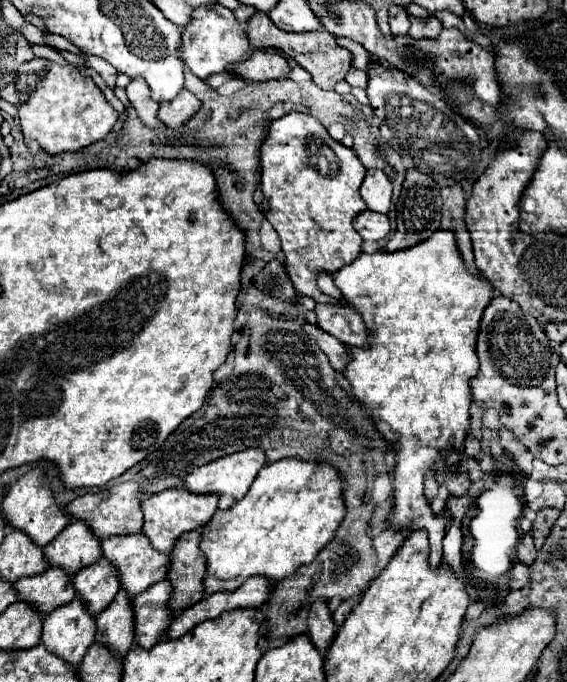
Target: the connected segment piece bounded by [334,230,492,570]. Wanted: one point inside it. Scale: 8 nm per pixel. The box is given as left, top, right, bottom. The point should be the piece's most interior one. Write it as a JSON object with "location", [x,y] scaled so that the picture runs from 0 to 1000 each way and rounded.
{"location":[743,452]}

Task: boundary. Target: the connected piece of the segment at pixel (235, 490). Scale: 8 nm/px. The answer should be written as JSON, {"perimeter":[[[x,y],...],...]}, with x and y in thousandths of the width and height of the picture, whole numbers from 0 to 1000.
{"perimeter":[[[441,657],[430,663],[416,663],[416,666],[402,666],[381,677],[370,677],[367,683],[346,686],[325,707],[325,713],[339,721],[339,724],[381,724],[388,727],[384,736],[384,748],[402,748],[409,745],[420,733],[430,730],[430,724],[437,721],[441,710],[448,707],[451,695],[459,692],[459,686],[469,680],[469,669],[466,660],[459,657]]]}

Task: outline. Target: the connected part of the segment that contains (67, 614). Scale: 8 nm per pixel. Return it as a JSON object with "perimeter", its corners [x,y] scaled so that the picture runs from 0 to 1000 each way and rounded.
{"perimeter":[[[138,877],[78,906],[74,944],[116,974],[138,977],[162,941],[166,906],[148,894],[148,883],[138,883]]]}

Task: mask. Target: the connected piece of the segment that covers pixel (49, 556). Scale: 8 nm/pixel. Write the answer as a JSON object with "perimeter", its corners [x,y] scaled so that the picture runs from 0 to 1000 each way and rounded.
{"perimeter":[[[123,765],[85,801],[78,818],[88,833],[106,833],[120,845],[138,842],[148,830],[176,821],[176,795],[155,783],[148,765]]]}

